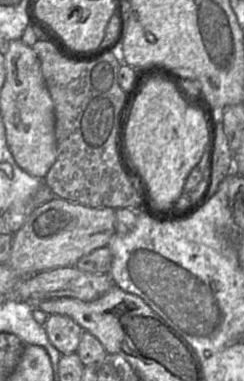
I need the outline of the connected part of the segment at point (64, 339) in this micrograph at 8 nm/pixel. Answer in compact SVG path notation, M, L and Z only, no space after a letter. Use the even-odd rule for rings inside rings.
M51 314L44 328L50 343L61 355L76 353L83 330L73 319L66 315Z

